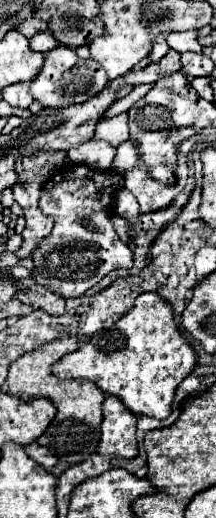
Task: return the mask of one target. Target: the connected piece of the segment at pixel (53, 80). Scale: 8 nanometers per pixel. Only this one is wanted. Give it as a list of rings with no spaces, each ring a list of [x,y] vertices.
[[[61,45],[61,47],[47,53],[47,59],[45,59],[37,79],[31,83],[31,95],[43,107],[63,109],[67,105],[87,101],[87,97],[93,97],[95,93],[99,93],[99,89],[103,89],[103,85],[107,81],[109,81],[107,73],[101,65],[95,65],[95,61],[91,61],[91,59],[83,61],[81,57],[77,57],[77,53],[73,49]]]

